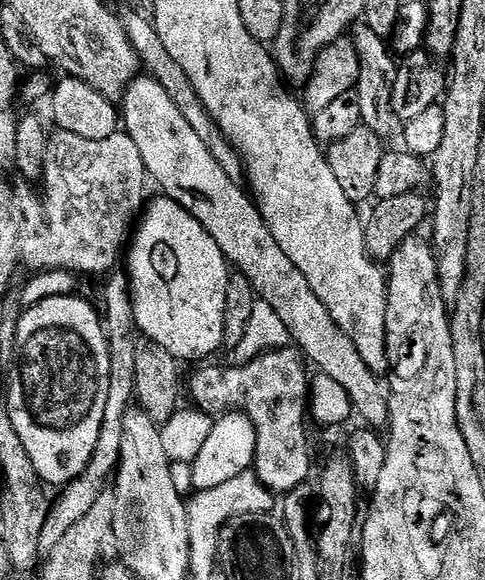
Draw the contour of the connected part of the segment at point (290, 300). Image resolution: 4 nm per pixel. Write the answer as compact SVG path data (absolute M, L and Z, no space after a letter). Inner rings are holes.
M148 76L134 78L131 85L125 89L123 130L131 136L131 140L135 140L135 148L139 148L139 156L143 156L145 173L152 181L154 178L161 185L160 193L178 202L184 210L191 212L191 216L195 216L195 220L203 224L203 228L215 240L215 244L219 244L225 261L230 267L236 273L242 274L253 285L253 291L256 292L260 301L271 304L271 308L275 308L276 314L282 318L287 328L292 345L300 350L312 365L314 362L320 373L331 376L331 380L335 380L344 388L347 396L351 396L351 404L356 417L358 419L361 417L365 421L362 423L373 428L388 427L390 425L390 395L382 379L373 374L367 368L367 364L363 364L363 358L359 356L355 344L351 344L351 336L344 334L339 324L331 320L331 312L327 312L323 300L319 300L319 296L311 292L311 284L307 284L307 276L303 276L303 272L299 272L299 268L295 268L295 264L287 260L287 252L283 252L283 248L279 248L279 240L271 236L271 228L267 228L250 191L242 183L231 180L231 176L227 176L227 172L219 168L219 160L211 156L211 148L207 148L207 144L199 140L199 135L191 128L191 124L187 124L186 117L183 116L183 112L179 112L175 100L167 96L163 84L159 84L154 78Z

